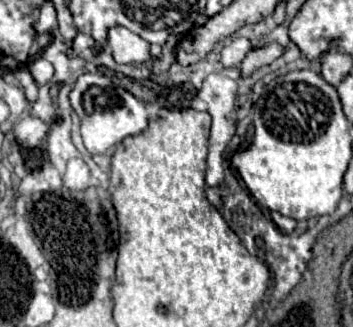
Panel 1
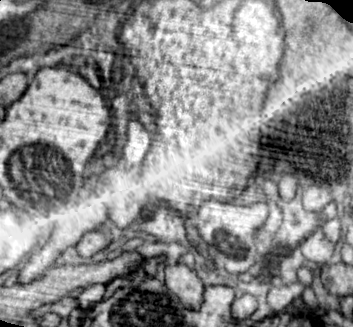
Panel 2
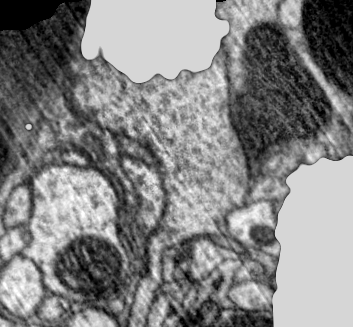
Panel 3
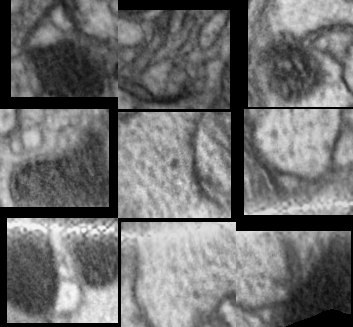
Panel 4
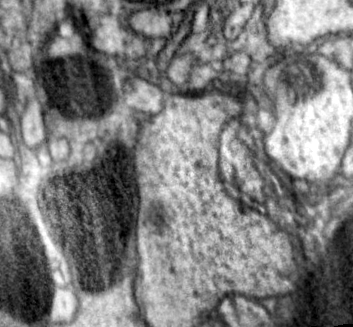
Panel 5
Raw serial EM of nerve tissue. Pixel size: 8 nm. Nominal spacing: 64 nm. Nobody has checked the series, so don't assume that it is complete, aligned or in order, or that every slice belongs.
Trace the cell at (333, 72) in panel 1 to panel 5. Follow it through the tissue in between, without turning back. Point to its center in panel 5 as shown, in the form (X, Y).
(344, 51)

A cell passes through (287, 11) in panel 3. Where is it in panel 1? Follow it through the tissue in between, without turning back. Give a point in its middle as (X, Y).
(40, 311)

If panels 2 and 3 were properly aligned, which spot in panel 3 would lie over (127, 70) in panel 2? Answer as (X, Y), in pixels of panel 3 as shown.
(102, 131)

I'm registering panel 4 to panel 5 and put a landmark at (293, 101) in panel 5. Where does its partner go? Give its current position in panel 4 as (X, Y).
(286, 96)

